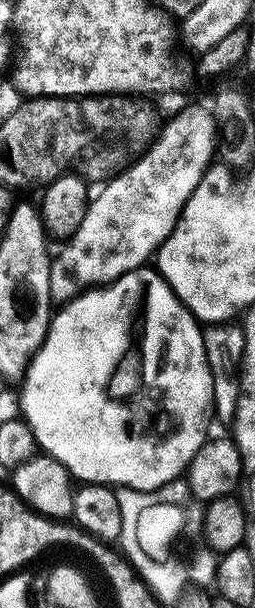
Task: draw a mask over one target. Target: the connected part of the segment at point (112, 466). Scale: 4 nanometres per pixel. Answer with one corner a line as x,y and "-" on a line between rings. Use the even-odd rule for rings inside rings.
143,265
124,273
119,279
93,289
87,289
74,298
65,300
62,307
53,312
46,339
31,356
25,374
20,379
22,392
18,403
22,406
21,418
34,434
34,440
45,454
51,455
60,465
64,465
75,480
83,484
105,483
129,489
135,493
156,491
179,478
189,468
192,457
208,442
206,430
210,427
214,410
214,390
212,389
212,369
204,349
203,328
192,312
172,293
172,289
153,266

